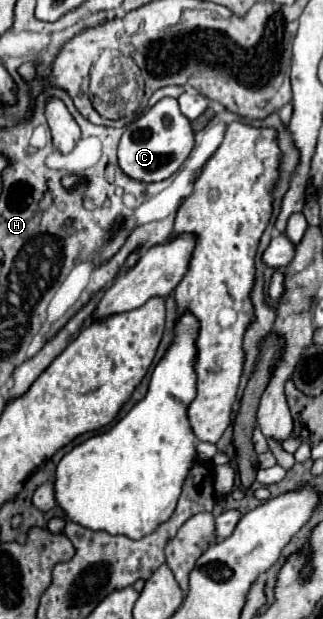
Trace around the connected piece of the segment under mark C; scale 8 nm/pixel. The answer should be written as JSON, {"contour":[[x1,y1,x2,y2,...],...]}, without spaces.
{"contour":[[163,97,149,111,139,115,125,127,125,133,119,143,119,167,131,179,153,183,171,177,183,161,189,157,195,145,195,133,191,121,181,113,177,99]]}

